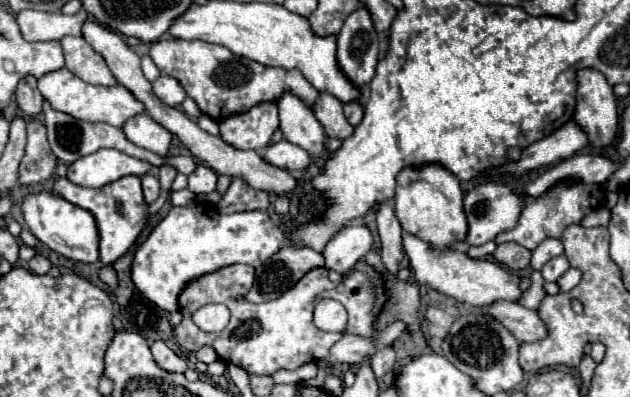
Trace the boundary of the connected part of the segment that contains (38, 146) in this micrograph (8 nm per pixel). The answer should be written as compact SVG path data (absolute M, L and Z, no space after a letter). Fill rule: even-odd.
M40 120L28 122L28 144L26 154L20 162L20 184L46 182L56 168L56 156L46 140L46 128Z

